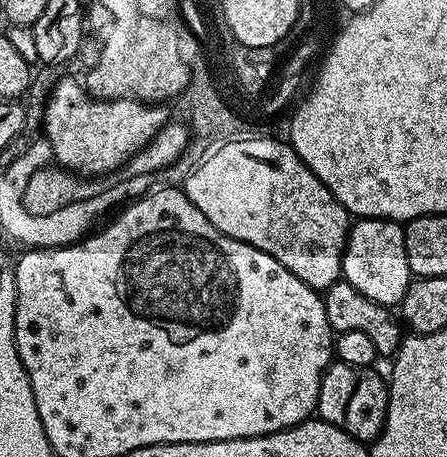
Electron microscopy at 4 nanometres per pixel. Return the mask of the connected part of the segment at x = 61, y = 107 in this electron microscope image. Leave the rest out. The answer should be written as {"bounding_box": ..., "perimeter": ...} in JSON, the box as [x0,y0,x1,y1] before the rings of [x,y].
{"bounding_box":[41,74,170,176],"perimeter":[[[65,74],[55,83],[47,100],[41,132],[45,140],[47,136],[47,144],[55,155],[54,163],[58,167],[83,176],[102,176],[117,167],[124,167],[134,154],[151,141],[159,129],[170,121],[168,108],[165,104],[155,105],[131,99],[99,100],[87,91],[82,79],[74,80],[71,74]]]}

